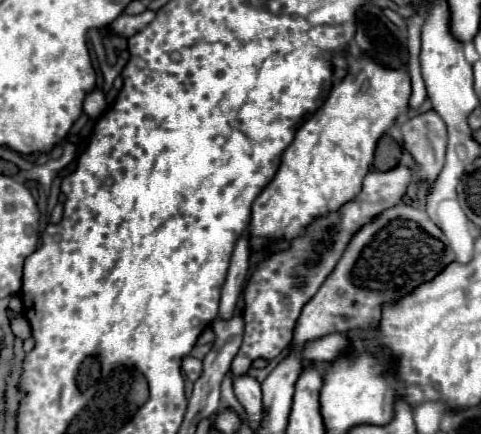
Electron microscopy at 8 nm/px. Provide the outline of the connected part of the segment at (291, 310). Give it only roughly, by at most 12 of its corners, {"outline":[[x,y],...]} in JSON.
{"outline":[[407,166],[315,218],[251,274],[231,370],[285,350],[301,308],[369,220],[401,204]]}

